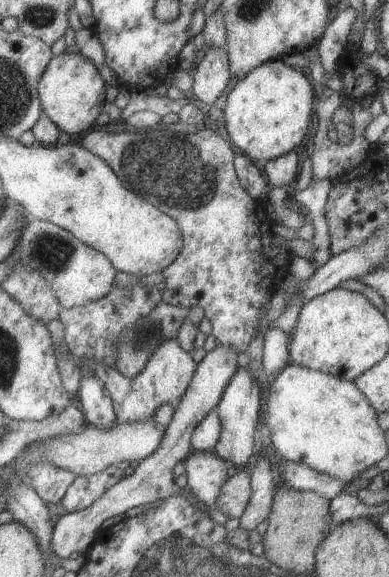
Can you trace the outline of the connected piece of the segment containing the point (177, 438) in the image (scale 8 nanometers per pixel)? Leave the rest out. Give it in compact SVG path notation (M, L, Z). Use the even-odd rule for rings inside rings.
M217 344L211 352L207 352L203 359L196 364L196 370L194 371L193 377L187 386L187 389L181 396L181 402L177 408L174 409L171 421L163 430L164 436L161 438L158 448L149 454L144 460L139 461L137 468L134 472L127 477L123 477L121 481L118 481L114 486L111 486L102 496L99 496L90 506L83 508L83 510L77 510L76 512L68 513L67 515L59 518L57 524L52 528L52 538L50 541L50 550L54 554L54 558L57 561L68 559L68 556L72 552L86 553L91 547L91 544L96 538L101 524L116 515L123 515L125 511L136 506L153 503L158 499L165 499L173 493L177 493L181 490L176 485L171 475L172 469L175 464L184 460L192 450L190 448L190 437L192 429L212 410L215 410L215 406L219 404L221 400L221 394L225 390L225 386L229 384L229 379L233 376L234 372L237 372L237 368L243 363L244 358L235 352L231 346L223 346L223 344Z

